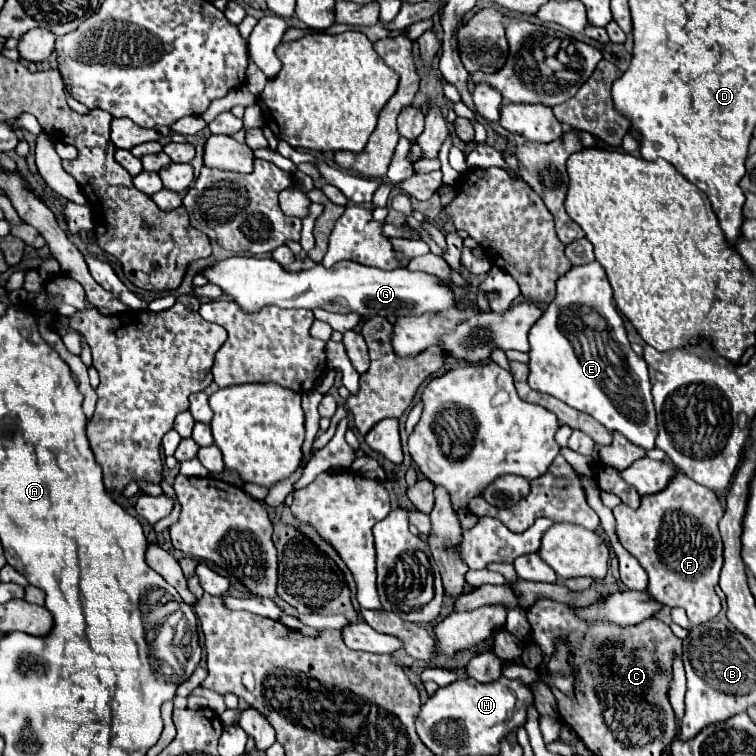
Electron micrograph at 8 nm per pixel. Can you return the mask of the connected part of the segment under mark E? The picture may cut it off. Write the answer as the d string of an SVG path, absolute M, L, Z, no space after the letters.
M598 261L590 265L574 265L566 275L556 281L556 297L528 333L530 339L530 377L528 383L534 391L548 393L576 411L584 411L600 421L608 431L622 433L628 441L642 449L654 449L658 437L656 411L650 395L648 367L638 357L626 337L624 321L614 305L612 289L604 267Z

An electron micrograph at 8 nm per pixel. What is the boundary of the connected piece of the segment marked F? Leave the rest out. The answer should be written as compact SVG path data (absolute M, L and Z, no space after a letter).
M676 473L668 489L660 491L660 495L642 497L642 505L636 511L620 503L612 513L622 547L632 553L648 573L648 593L668 607L682 607L692 625L714 619L720 611L720 597L714 587L722 569L718 521L724 513L718 497L684 473Z

